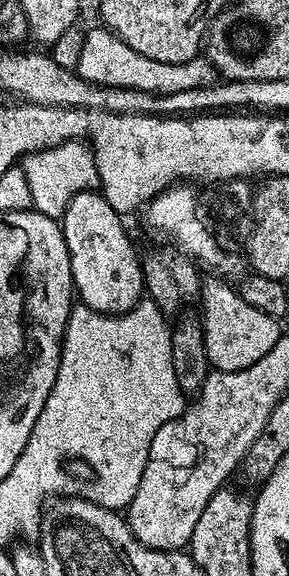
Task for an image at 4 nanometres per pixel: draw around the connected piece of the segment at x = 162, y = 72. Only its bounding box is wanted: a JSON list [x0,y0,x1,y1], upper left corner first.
[74,25,218,95]

